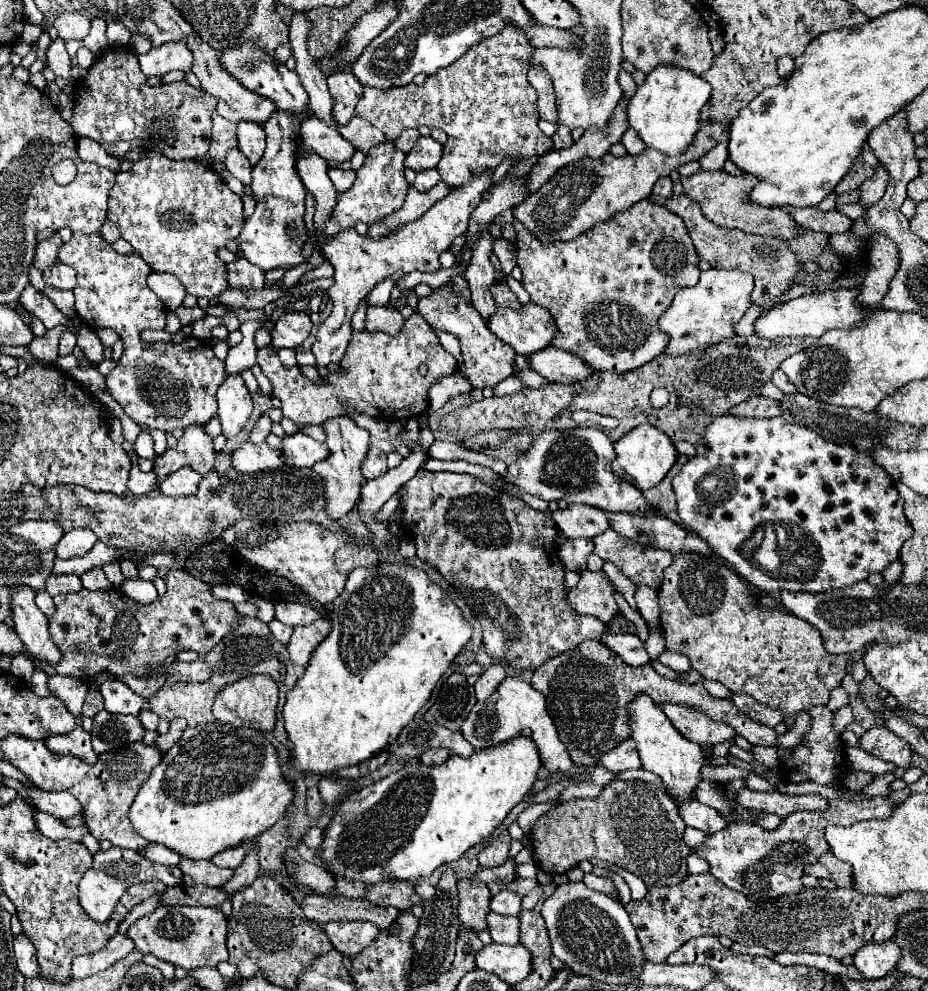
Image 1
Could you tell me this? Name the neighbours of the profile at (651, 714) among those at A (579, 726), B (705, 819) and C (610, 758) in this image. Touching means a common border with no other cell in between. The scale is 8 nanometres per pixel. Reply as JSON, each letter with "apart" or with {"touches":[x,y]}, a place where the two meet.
{"A":{"touches":[629,713]},"B":{"touches":[686,802]},"C":{"touches":[637,750]}}

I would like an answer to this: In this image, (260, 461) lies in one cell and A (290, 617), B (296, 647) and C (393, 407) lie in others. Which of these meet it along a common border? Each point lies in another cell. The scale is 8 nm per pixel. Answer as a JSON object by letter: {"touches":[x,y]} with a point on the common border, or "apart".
{"A":"apart","B":"apart","C":"apart"}

